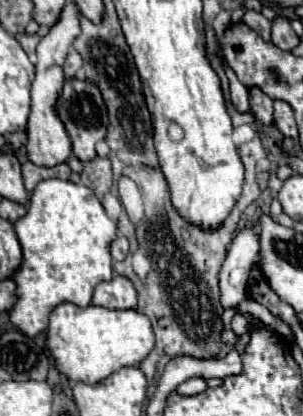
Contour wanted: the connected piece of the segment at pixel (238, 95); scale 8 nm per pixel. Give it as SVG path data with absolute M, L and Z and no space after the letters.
M227 66L225 74L229 78L229 88L231 88L231 102L235 104L235 108L239 112L247 112L249 110L249 90L239 82L237 74Z

